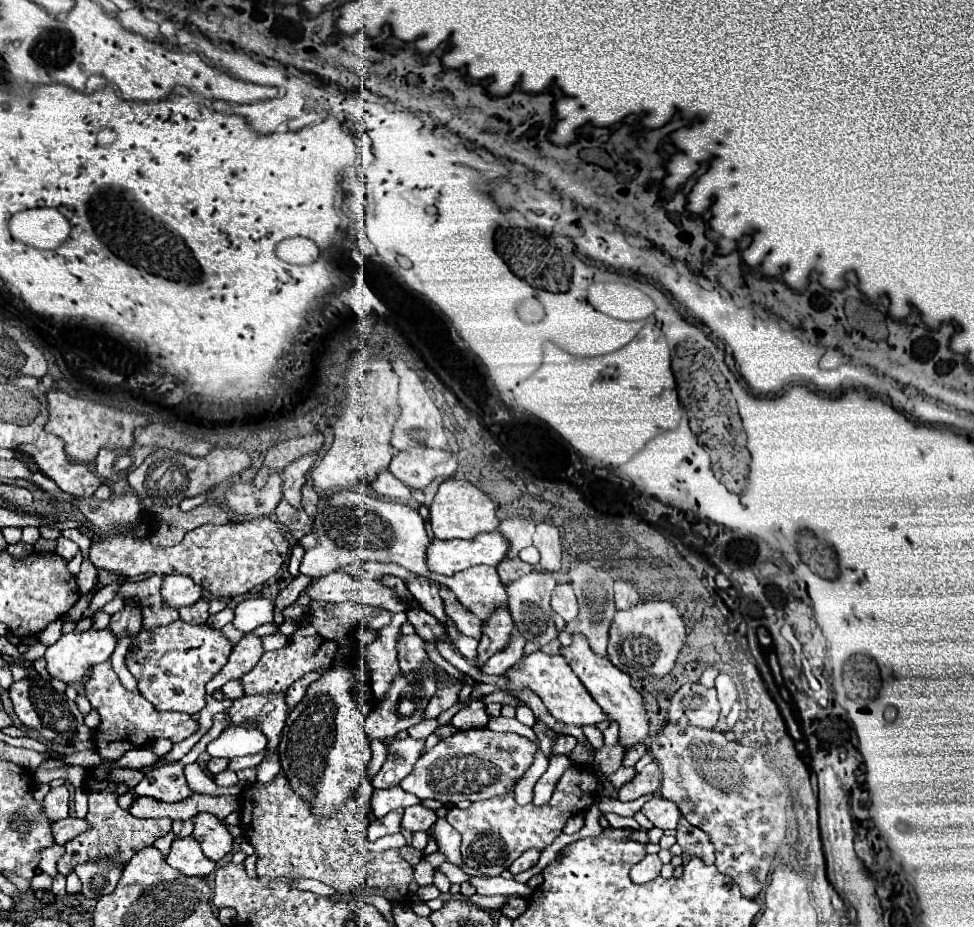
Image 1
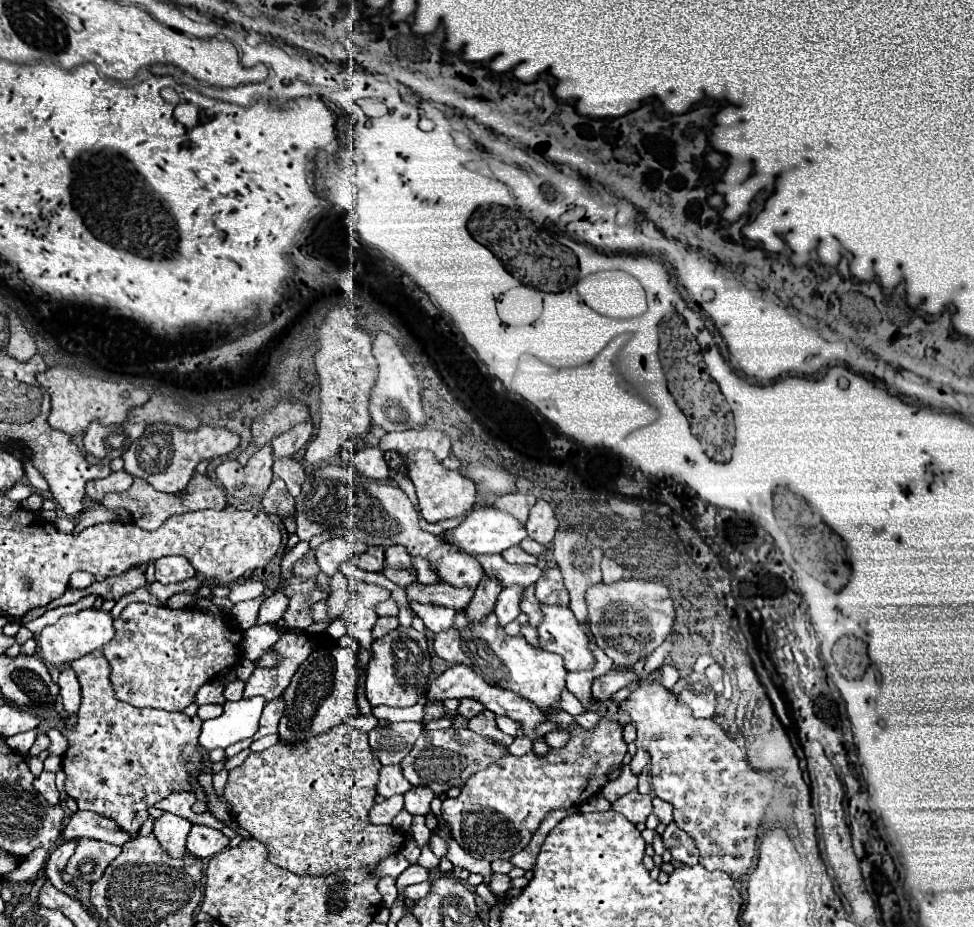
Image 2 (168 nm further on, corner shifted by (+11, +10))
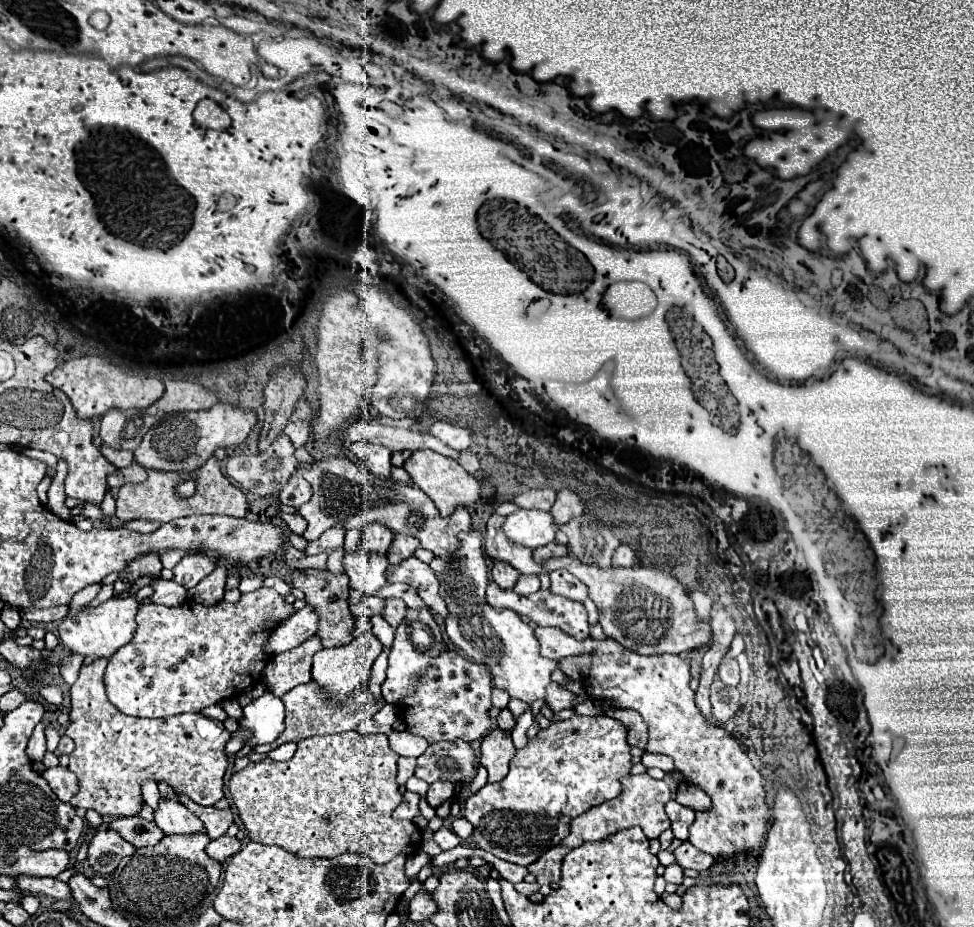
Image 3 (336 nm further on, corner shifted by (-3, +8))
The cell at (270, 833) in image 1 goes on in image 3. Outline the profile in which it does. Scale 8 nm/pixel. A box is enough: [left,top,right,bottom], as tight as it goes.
[230,730,422,864]

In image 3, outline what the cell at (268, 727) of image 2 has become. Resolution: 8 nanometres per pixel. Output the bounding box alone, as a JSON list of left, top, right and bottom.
[254,682,380,754]

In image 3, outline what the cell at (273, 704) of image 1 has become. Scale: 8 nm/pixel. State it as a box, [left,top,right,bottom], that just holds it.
[262,634,322,698]

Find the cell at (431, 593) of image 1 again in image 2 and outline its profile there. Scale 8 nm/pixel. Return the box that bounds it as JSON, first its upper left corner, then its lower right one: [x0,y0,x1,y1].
[384,546,412,568]

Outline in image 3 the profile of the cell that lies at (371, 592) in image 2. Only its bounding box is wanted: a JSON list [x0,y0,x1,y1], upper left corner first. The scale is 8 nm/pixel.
[344,548,388,596]

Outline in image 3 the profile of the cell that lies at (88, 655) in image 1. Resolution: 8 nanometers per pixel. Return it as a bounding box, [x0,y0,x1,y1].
[58,596,140,658]

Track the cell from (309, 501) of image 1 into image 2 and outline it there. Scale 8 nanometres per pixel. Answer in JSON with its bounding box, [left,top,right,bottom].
[274,458,306,496]

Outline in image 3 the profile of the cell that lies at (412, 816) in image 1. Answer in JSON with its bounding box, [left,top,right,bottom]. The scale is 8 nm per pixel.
[426,782,454,808]

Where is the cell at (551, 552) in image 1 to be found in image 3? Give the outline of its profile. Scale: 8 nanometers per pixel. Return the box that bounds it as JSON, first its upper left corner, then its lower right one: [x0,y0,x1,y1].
[550,488,582,526]

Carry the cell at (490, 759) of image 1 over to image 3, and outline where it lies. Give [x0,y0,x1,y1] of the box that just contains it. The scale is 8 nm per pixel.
[416,742,478,784]

